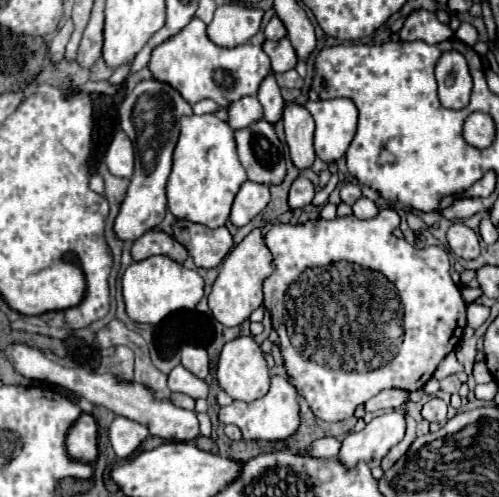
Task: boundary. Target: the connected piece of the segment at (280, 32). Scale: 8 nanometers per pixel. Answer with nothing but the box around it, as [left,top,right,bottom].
[264,17,286,41]

